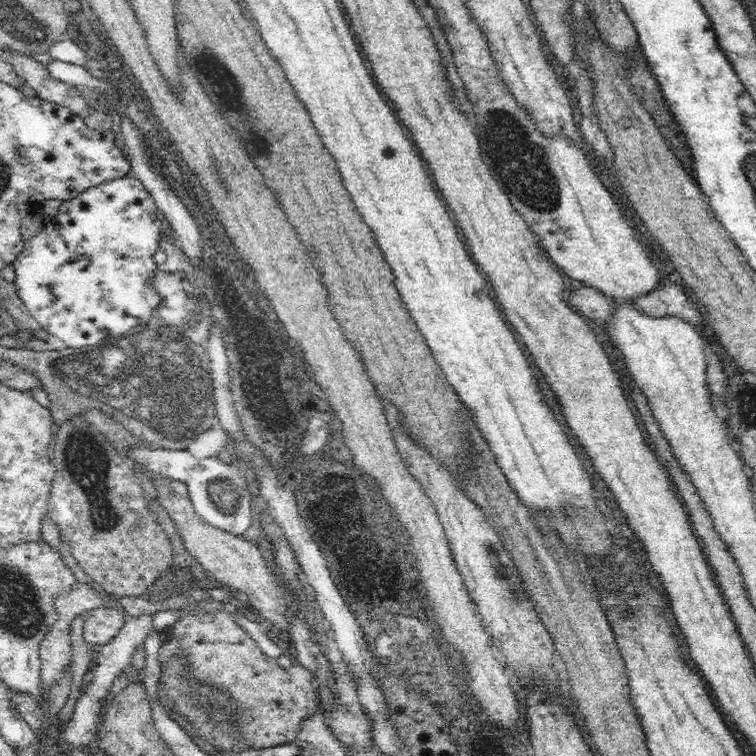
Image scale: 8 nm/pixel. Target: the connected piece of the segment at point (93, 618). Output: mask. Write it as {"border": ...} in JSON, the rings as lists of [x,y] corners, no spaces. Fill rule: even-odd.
{"border":[[[101,607],[84,614],[83,637],[94,648],[110,642],[128,618],[124,608]]]}

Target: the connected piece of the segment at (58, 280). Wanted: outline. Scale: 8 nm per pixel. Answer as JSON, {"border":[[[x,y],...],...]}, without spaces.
{"border":[[[127,175],[106,181],[99,184],[99,186],[82,192],[82,195],[76,196],[72,200],[62,201],[56,216],[49,217],[48,220],[50,222],[44,224],[44,230],[28,241],[12,264],[15,270],[14,287],[16,287],[20,299],[28,308],[30,314],[42,325],[42,328],[64,341],[68,348],[78,349],[93,347],[96,344],[100,344],[100,342],[107,341],[106,338],[110,340],[110,338],[124,337],[134,326],[146,324],[150,320],[150,316],[152,316],[152,310],[159,306],[161,302],[160,296],[156,294],[158,291],[153,284],[154,275],[160,272],[159,267],[153,261],[153,256],[159,249],[159,234],[164,221],[156,208],[156,204],[154,204],[154,198],[150,196],[150,192],[146,190],[143,184],[136,177]]]}

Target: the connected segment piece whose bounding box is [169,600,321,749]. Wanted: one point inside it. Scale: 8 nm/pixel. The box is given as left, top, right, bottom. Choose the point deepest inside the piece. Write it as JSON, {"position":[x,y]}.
{"position":[271,701]}

